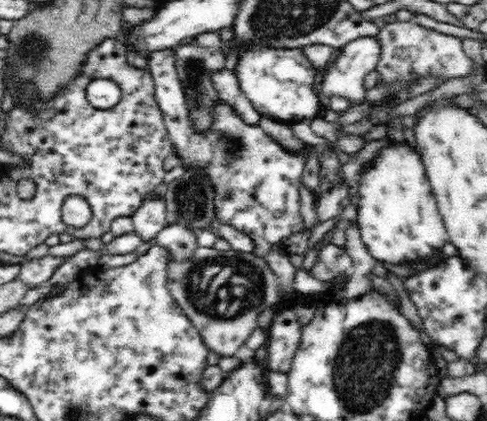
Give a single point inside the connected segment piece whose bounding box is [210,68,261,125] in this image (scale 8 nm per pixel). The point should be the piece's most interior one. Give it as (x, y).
(224, 81)

